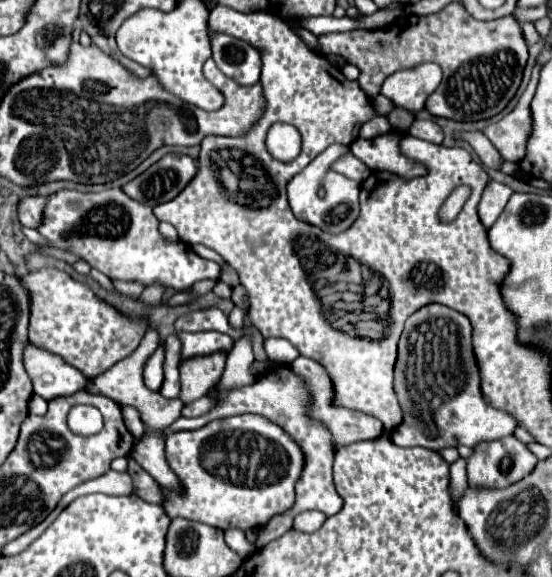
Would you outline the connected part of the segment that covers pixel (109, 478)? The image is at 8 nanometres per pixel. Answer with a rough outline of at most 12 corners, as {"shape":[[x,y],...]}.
{"shape":[[107,473],[71,489],[59,505],[87,493],[131,495],[133,483],[127,473]]}

